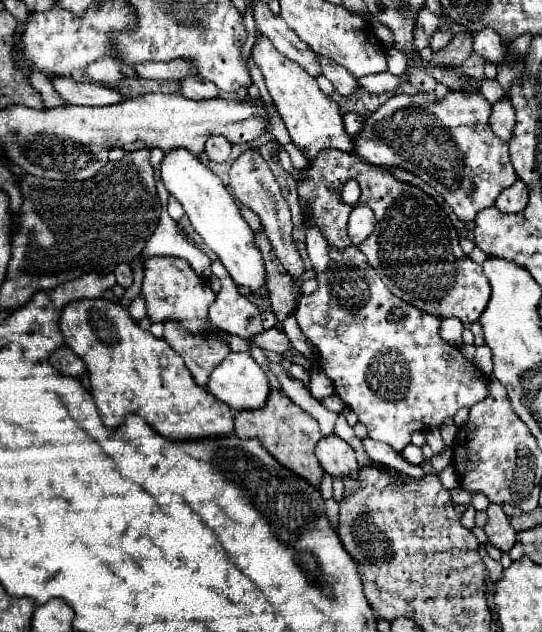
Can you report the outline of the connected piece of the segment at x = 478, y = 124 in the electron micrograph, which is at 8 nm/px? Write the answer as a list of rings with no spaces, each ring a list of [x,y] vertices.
[[[449,91],[447,97],[441,101],[427,95],[395,95],[387,103],[383,103],[373,115],[369,115],[365,119],[363,133],[351,139],[355,145],[355,155],[359,155],[363,161],[387,169],[399,165],[407,171],[413,171],[445,197],[445,201],[461,221],[473,221],[481,209],[495,203],[495,197],[505,187],[511,187],[517,181],[517,173],[509,159],[507,143],[489,129],[489,113],[491,103],[479,91],[469,95],[461,91]]]

